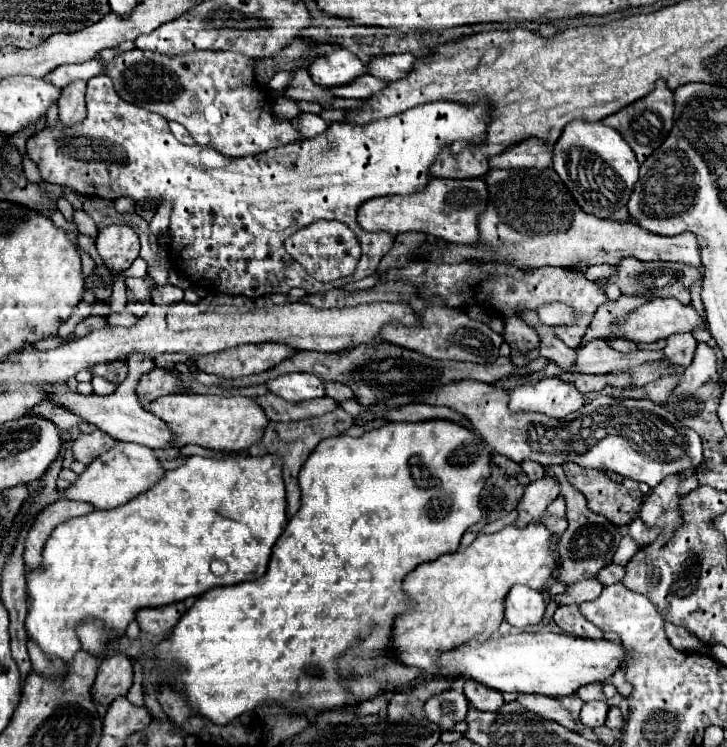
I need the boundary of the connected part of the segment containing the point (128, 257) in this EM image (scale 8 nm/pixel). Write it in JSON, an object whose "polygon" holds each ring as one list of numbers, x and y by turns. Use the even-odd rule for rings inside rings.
{"polygon":[[108,225,96,237,96,249,112,273,126,271,140,253,140,241,128,225]]}

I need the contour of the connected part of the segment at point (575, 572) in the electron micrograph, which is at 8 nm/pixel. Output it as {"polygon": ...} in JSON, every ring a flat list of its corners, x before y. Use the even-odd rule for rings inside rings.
{"polygon":[[562,465,548,467,546,471,560,479,560,489,562,489,562,495,564,495,564,501,566,501,568,529,562,533,560,543,556,547,556,553,558,553,558,561,560,561,558,581,564,581,566,585,570,585,570,583,576,583,580,579,594,577,602,567,610,565,612,557,614,557,614,553,616,553,616,549,620,545,622,533,620,533,620,527,610,523,606,517,602,517,602,515,588,509,586,497,568,483,568,479,564,477]]}

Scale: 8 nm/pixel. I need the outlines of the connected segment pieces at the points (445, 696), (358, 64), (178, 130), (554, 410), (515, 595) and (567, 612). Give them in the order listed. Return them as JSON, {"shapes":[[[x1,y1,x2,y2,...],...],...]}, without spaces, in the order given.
{"shapes":[[[448,689,430,697,424,703,424,713,428,721,440,727,440,731,454,731,454,725,466,719,468,707,470,707,468,699,464,697,462,691]],[[338,49,328,55,316,57,308,69,310,77,324,87,340,87,368,75,368,67,348,49]],[[170,123,170,131,172,131,172,135,174,135,180,143,184,143,184,145,192,145,192,143,194,143,194,139,188,135,188,131,186,131,180,123]],[[546,377,534,385,516,387,510,393,508,409,518,411,540,411,548,417,562,419,568,413,578,411,584,405,584,395,574,385,560,381,558,377]],[[514,585,504,603,504,619,520,631,530,625,540,625,544,611,546,609,542,593,524,585]],[[576,605,558,607,554,613,554,621,564,633,570,633,576,637,586,637,586,639,600,639,602,637,602,631,596,625,592,625,590,621,586,621,578,613]]]}

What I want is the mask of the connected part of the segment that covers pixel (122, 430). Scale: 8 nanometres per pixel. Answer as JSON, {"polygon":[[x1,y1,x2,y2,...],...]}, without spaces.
{"polygon":[[132,355,128,359,128,377,124,383,118,385,118,389,112,393,112,395,80,395,78,391,70,391,66,385,64,387,52,387,50,391,50,399,58,405,64,405,68,407,70,411,74,411,76,415,80,415,84,421,88,423,94,423,98,429,102,429,104,433,112,435,114,439,120,439,120,441,130,441,130,443,138,443,138,445,144,445,144,447,150,447,150,449,168,449,168,447,174,447,176,443,176,437,172,435,170,427,158,419,156,415,152,415,150,411,146,411,138,397,134,395,134,389,130,387,130,381,138,381,140,375,144,375,146,371,152,371,154,369,154,361,148,359,148,357,142,357,142,355]]}

